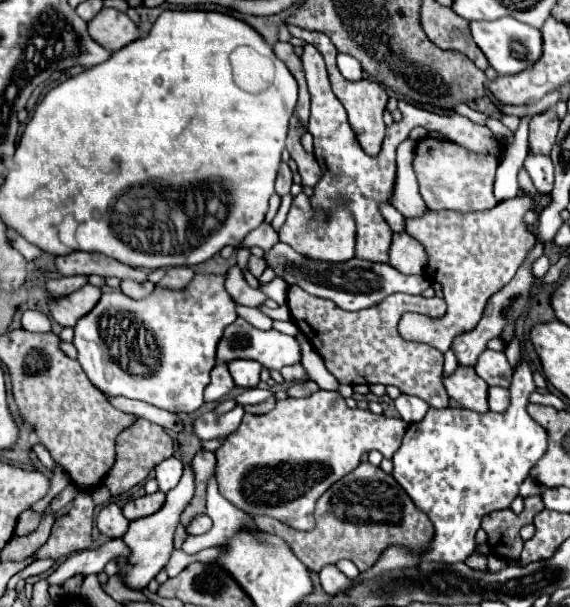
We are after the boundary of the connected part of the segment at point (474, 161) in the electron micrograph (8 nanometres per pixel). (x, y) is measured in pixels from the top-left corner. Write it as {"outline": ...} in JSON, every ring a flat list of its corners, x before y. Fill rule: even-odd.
{"outline":[[429,135,424,138,427,140,417,141,419,153,415,152,413,167,416,177,418,177,418,183,420,183,420,195,430,209,484,211,484,209,492,209,498,203,494,197,494,175,496,175,496,167,498,167,496,157,466,151,464,147,460,147,458,143,452,143,452,141,440,141,440,139,434,139]]}

